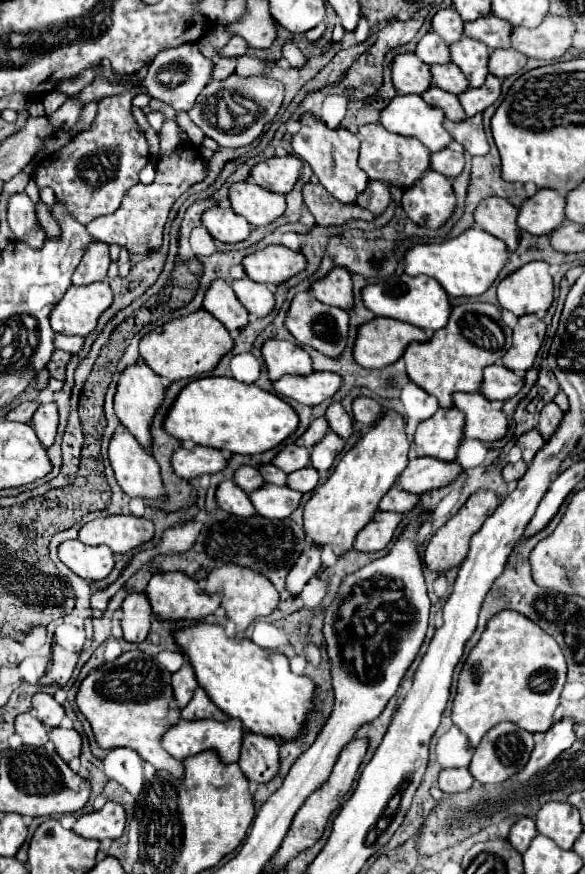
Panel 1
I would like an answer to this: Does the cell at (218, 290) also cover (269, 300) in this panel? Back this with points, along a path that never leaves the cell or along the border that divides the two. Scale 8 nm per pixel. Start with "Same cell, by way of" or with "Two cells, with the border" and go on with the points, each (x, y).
Two cells, with the border (230, 282), (237, 299), (250, 313), (249, 317), (251, 319)

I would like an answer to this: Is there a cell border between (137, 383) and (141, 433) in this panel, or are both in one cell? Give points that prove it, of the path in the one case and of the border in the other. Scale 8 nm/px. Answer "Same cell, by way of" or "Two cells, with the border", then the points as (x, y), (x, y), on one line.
Same cell, by way of (135, 408)

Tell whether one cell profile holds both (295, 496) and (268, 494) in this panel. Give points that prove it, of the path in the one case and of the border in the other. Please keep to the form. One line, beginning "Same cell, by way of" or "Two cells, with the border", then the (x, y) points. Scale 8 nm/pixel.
Same cell, by way of (282, 494)

